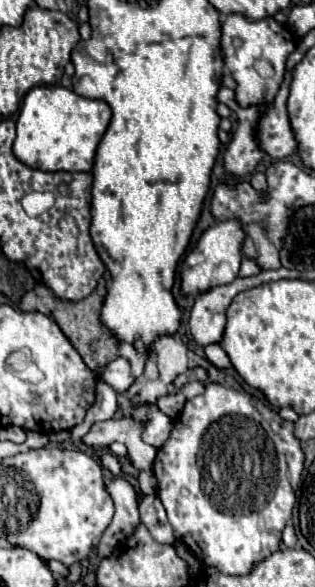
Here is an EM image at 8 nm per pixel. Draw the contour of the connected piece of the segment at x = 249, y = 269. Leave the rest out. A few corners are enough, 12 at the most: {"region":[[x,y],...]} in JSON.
{"region":[[243,258],[239,277],[251,277],[261,269],[255,260]]}

